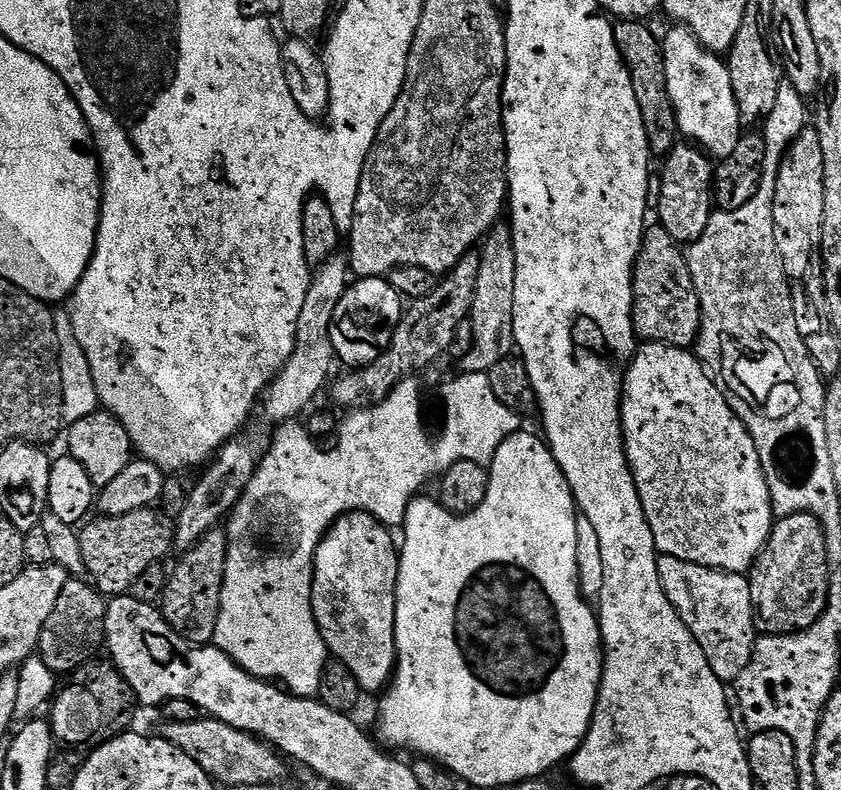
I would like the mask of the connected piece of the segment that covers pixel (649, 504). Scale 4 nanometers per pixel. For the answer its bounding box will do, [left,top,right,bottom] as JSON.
[620,343,772,573]

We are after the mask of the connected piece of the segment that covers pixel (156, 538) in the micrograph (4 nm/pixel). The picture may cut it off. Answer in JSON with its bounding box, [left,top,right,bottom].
[79,507,174,598]

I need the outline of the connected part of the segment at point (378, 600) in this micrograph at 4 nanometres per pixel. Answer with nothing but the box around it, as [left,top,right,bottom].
[312,512,400,690]

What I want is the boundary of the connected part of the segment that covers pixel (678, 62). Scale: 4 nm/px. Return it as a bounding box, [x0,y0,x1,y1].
[662,26,742,158]

